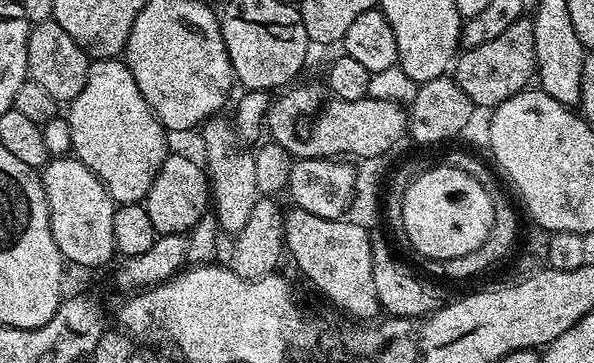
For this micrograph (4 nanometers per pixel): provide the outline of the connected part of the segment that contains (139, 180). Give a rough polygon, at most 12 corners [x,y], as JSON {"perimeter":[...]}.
{"perimeter":[[89,62],[72,151],[116,204],[170,154],[127,62]]}

